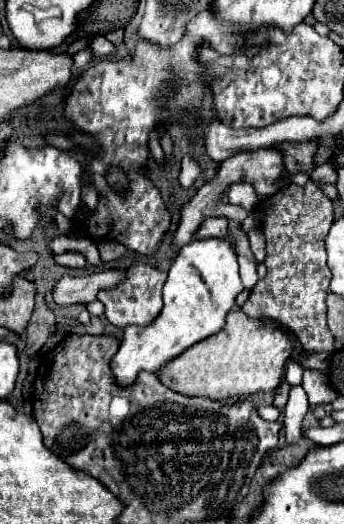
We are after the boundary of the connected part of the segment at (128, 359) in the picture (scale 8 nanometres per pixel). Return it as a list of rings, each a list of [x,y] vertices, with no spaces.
[[[200,239],[184,245],[168,271],[168,279],[162,289],[164,307],[160,315],[144,329],[138,329],[136,325],[124,329],[120,349],[110,361],[118,385],[130,387],[140,371],[158,373],[182,351],[218,333],[224,327],[224,317],[232,309],[234,299],[242,289],[236,253],[228,241]]]

